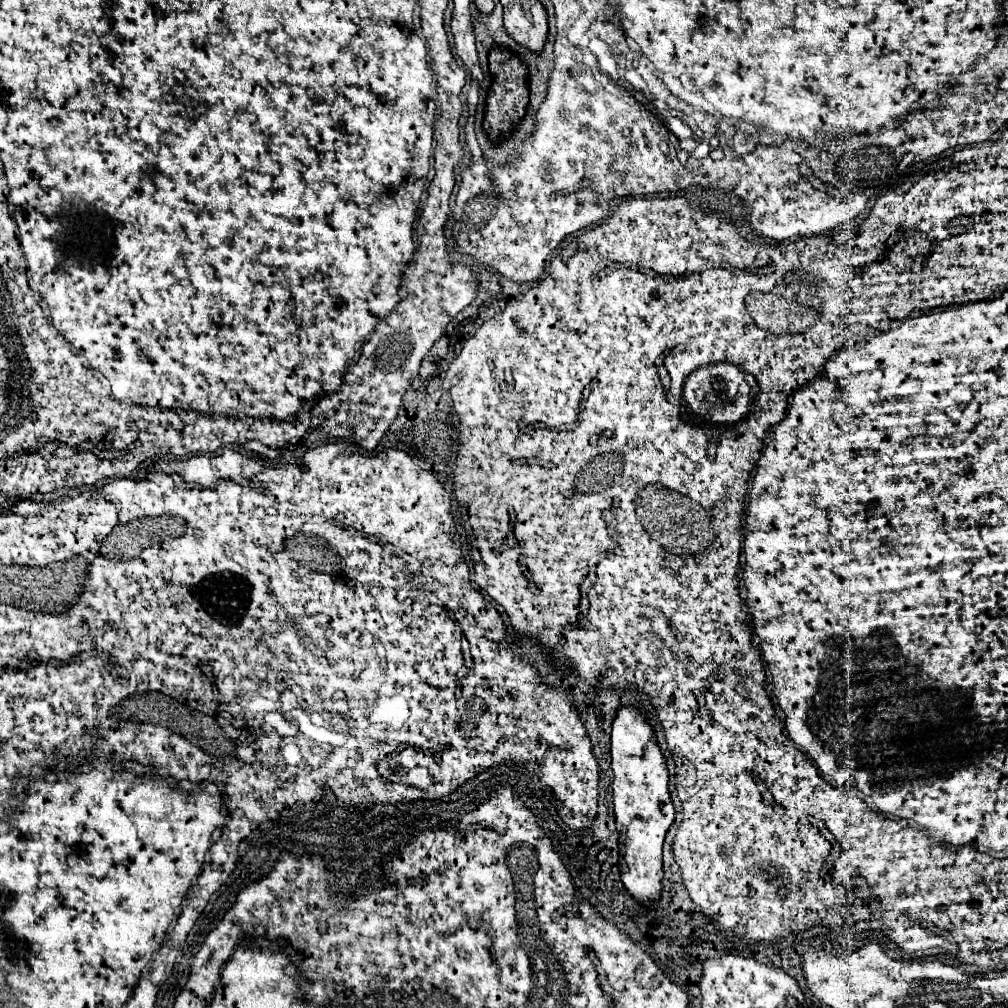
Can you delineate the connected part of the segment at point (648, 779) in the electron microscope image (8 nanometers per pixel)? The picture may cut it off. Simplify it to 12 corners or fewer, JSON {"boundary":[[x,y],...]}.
{"boundary":[[638,708],[612,724],[624,888],[660,900],[674,822],[666,760]]}

